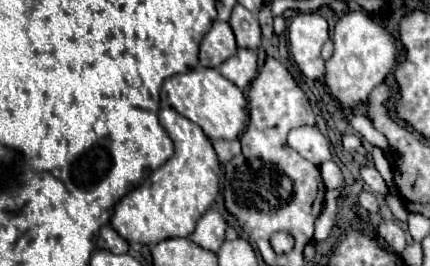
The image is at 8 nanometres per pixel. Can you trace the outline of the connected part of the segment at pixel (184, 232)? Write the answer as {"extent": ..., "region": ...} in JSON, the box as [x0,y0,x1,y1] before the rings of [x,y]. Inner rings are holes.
{"extent":[110,107,220,245],"region":[[[162,107],[158,111],[158,119],[174,143],[174,155],[162,167],[158,167],[140,187],[130,191],[116,203],[110,223],[128,243],[134,241],[148,245],[160,243],[170,237],[188,237],[194,231],[196,221],[210,209],[218,195],[220,165],[204,131],[172,107]]]}

